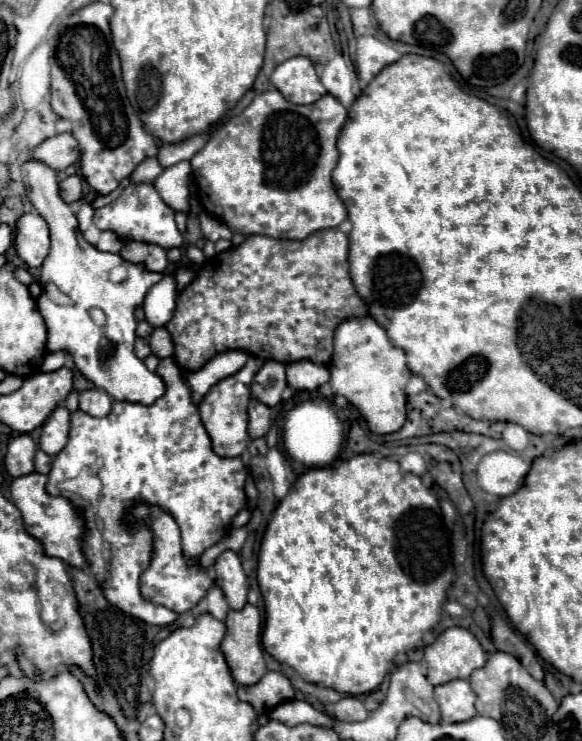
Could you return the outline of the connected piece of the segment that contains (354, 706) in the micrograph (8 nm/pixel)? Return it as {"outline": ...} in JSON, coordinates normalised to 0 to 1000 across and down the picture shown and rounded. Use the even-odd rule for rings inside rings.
{"outline":[[[588,941],[570,954],[570,962],[581,973],[622,973],[632,968],[632,960],[615,941]]]}

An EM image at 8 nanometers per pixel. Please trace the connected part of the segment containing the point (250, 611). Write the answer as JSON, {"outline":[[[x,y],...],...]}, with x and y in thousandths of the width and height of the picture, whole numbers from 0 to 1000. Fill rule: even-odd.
{"outline":[[[423,814],[412,825],[395,825],[388,833],[388,860],[381,865],[381,881],[388,884],[388,892],[395,897],[395,906],[402,911],[402,919],[409,924],[436,924],[450,916],[457,908],[457,895],[454,895],[454,881],[443,868],[443,852],[450,852],[450,833],[443,819]]]}

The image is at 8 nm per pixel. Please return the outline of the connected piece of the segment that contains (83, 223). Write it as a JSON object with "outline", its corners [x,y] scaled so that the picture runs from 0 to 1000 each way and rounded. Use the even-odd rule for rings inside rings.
{"outline":[[[144,274],[141,279],[137,279],[137,285],[134,285],[134,306],[137,306],[137,312],[144,314],[155,304],[158,304],[158,290],[162,290],[162,285],[158,285],[158,279],[151,277],[151,274]]]}

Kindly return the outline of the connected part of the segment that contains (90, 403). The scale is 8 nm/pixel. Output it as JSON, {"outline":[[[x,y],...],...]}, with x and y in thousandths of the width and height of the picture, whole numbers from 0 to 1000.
{"outline":[[[151,525],[137,530],[137,552],[162,563],[182,563],[192,552],[192,536],[179,525]]]}

